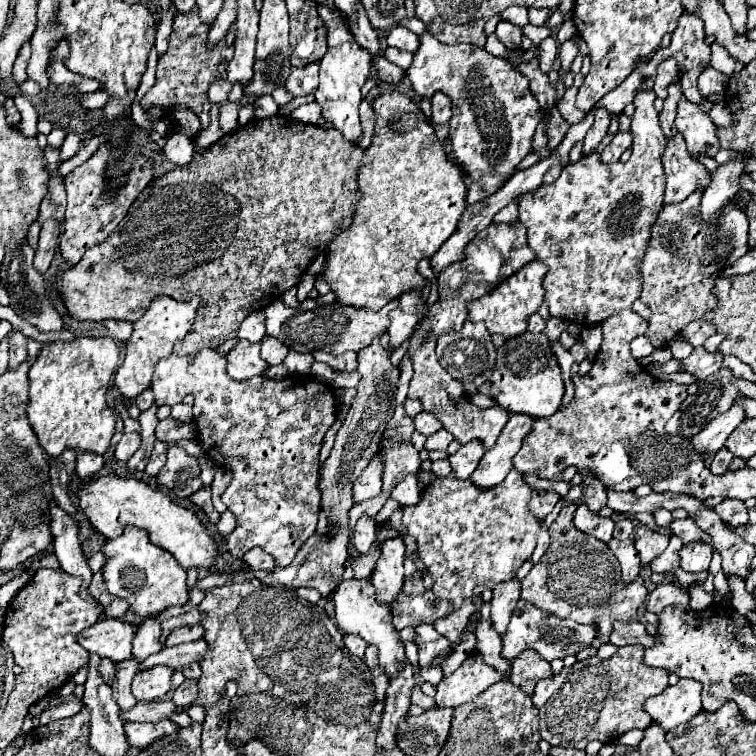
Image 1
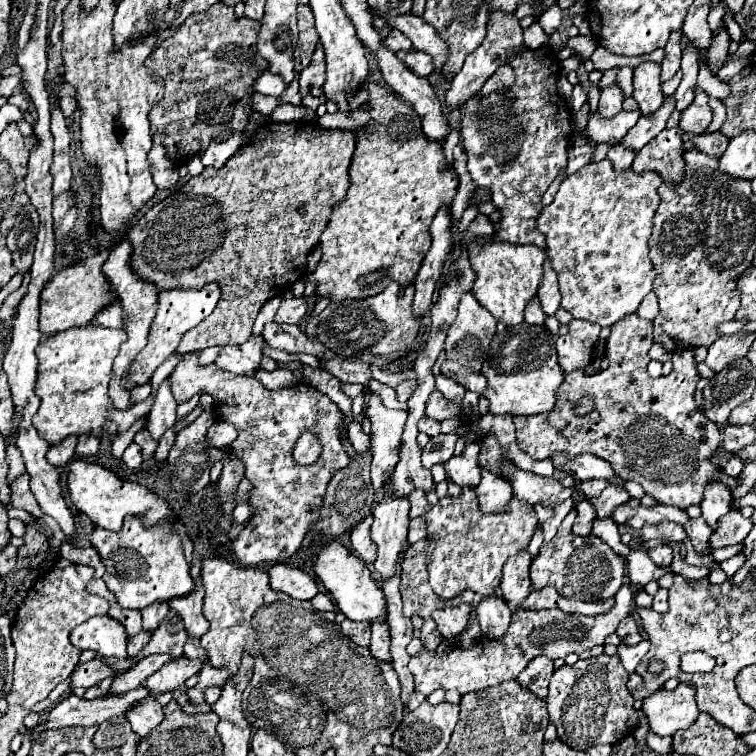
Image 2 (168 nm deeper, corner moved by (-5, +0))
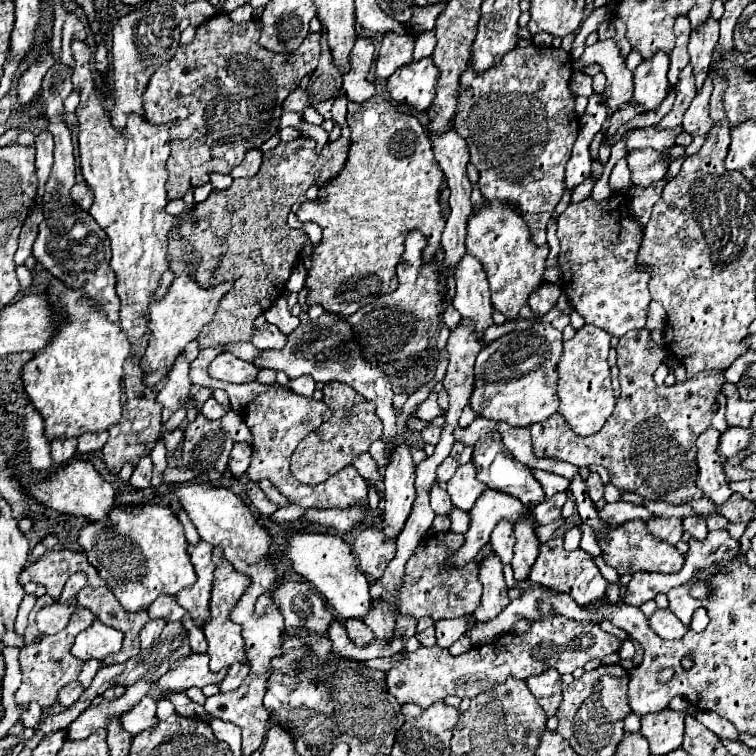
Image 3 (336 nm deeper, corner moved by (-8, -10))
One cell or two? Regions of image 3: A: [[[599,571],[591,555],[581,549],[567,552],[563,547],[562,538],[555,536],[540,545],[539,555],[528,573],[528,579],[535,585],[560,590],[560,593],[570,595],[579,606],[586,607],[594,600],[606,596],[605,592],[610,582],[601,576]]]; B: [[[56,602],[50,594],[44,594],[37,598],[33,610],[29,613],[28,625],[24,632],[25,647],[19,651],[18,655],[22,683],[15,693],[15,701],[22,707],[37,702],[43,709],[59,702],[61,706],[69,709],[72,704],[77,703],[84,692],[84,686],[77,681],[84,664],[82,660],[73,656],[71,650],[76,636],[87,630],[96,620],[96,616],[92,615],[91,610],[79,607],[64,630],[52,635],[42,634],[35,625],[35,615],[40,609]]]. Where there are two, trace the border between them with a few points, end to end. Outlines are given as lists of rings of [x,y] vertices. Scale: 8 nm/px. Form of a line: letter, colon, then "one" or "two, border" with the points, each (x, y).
A: one
B: two, border (76, 681), (73, 680), (67, 683), (58, 692), (57, 701)

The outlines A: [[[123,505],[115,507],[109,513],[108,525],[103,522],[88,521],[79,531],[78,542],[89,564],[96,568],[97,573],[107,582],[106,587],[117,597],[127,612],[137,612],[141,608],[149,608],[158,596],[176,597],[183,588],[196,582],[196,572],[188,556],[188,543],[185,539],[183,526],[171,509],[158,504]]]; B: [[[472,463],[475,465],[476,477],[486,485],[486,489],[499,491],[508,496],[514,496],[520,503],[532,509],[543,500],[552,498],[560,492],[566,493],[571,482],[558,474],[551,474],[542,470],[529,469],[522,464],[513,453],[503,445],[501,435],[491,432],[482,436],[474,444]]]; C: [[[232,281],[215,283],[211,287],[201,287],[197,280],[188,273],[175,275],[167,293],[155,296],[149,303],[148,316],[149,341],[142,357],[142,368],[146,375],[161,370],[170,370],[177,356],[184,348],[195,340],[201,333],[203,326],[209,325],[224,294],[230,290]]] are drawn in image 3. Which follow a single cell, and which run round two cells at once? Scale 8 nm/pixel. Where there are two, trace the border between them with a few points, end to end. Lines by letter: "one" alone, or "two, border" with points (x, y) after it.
A: one
B: two, border (531, 469), (530, 472), (540, 484), (546, 498)
C: one

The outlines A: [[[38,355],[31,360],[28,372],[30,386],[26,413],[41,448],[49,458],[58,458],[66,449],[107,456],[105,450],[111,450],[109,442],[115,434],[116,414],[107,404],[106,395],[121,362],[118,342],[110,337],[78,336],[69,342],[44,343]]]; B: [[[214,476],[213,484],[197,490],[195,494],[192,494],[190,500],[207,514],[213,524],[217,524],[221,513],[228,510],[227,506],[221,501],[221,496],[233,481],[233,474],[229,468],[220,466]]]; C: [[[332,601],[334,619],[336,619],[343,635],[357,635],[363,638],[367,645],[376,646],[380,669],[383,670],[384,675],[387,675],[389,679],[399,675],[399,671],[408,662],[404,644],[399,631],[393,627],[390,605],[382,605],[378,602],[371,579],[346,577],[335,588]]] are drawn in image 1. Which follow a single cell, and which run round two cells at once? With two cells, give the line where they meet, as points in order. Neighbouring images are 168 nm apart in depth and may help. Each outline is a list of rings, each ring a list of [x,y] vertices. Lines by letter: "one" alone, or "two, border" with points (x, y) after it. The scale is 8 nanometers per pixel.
A: one
B: two, border (211, 486), (211, 502), (220, 513)
C: one

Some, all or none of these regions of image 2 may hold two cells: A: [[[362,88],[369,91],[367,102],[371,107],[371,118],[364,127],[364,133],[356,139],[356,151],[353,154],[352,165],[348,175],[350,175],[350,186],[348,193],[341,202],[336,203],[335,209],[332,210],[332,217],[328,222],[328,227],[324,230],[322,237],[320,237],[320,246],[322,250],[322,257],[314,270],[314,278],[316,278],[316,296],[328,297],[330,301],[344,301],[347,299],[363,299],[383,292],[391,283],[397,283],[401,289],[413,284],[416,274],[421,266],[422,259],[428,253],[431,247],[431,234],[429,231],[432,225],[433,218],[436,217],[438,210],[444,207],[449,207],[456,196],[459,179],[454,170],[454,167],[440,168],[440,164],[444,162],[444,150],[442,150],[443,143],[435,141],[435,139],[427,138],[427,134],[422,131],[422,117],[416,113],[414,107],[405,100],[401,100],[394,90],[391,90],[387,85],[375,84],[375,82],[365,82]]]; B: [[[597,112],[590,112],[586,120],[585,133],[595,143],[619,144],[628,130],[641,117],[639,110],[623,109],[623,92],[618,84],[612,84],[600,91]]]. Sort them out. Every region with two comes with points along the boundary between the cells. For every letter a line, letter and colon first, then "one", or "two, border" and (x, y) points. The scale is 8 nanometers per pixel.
A: one
B: two, border (623, 109), (608, 118), (601, 116), (597, 112)

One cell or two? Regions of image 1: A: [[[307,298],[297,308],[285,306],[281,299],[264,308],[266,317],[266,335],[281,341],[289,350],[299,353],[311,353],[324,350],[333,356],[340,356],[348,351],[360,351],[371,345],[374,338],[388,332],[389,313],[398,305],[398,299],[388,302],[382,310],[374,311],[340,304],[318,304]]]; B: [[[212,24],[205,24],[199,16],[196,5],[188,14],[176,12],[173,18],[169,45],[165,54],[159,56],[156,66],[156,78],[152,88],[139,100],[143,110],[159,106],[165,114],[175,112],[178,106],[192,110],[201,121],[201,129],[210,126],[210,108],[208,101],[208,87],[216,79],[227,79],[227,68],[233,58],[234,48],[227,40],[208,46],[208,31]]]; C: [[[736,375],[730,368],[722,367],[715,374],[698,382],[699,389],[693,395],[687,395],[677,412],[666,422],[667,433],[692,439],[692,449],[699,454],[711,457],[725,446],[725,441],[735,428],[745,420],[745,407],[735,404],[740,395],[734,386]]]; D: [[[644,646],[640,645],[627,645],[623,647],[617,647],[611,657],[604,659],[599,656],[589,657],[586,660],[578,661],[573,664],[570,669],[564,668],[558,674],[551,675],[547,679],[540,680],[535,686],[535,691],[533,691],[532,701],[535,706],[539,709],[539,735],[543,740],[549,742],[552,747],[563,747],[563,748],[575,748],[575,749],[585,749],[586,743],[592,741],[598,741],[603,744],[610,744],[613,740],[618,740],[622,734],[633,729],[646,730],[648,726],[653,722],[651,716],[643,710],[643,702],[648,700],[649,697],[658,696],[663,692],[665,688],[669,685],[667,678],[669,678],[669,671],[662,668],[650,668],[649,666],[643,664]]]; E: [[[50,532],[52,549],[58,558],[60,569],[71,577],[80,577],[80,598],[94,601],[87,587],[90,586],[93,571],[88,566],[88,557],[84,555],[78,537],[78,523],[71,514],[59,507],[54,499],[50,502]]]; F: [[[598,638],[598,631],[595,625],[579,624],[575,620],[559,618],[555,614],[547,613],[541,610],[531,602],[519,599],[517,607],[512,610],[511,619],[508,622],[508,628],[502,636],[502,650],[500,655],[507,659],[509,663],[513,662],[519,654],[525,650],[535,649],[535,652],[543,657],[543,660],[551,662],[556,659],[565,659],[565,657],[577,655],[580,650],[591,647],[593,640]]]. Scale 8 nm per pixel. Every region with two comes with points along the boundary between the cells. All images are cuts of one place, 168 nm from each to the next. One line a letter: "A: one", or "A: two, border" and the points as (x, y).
A: one
B: one
C: two, border (733, 402), (713, 419), (692, 439)
D: one
E: one
F: one

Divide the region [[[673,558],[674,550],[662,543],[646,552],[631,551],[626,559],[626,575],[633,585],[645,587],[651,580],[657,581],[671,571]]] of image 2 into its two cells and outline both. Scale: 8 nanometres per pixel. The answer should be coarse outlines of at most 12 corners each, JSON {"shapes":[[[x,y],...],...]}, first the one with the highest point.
{"shapes":[[[660,543],[647,551],[657,567],[669,568],[674,550]],[[648,551],[626,559],[630,583],[645,587],[671,568],[657,567]]]}

